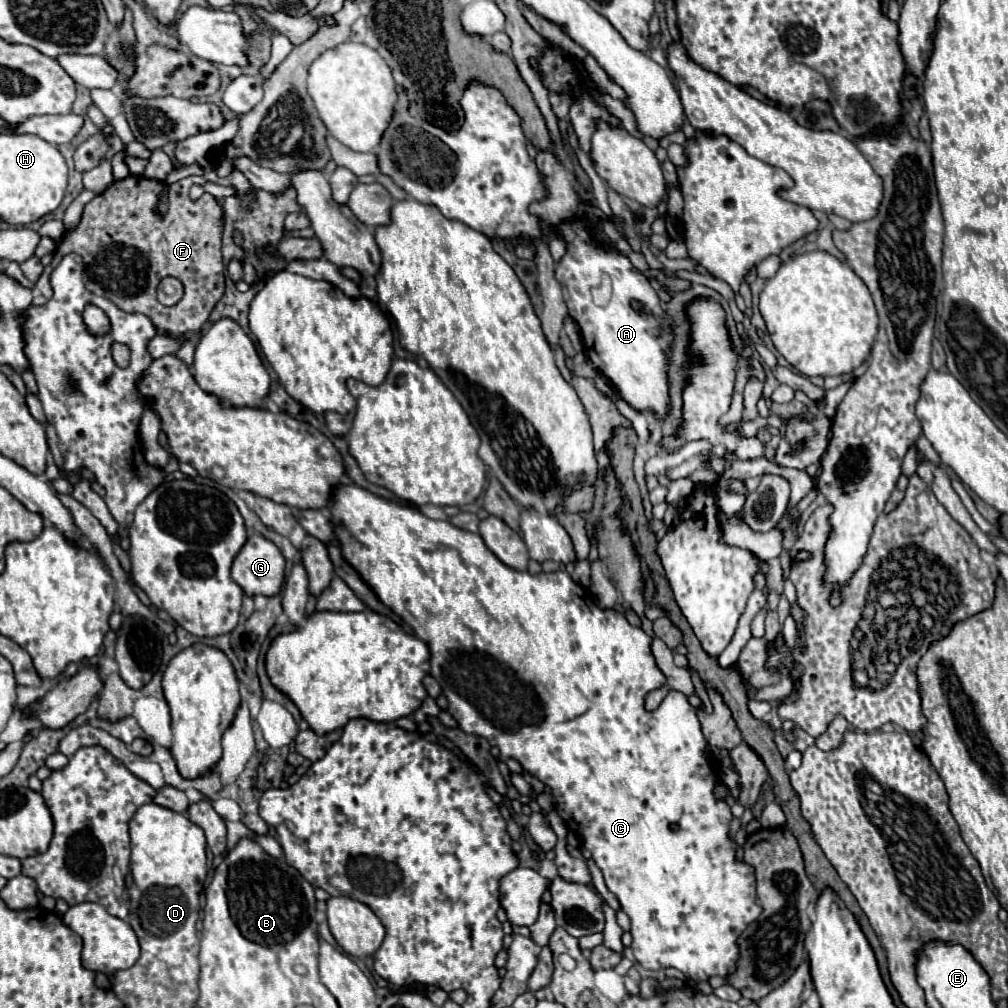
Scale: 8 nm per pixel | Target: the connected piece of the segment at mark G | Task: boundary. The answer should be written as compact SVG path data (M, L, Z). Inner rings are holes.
M250 535L232 563L232 579L250 597L278 595L284 583L284 557L262 535Z

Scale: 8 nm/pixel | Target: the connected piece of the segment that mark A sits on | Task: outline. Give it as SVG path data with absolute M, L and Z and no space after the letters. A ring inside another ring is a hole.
M576 219L576 221L568 221L562 223L558 227L552 229L552 237L562 237L568 245L568 253L562 257L562 261L556 265L556 279L566 287L566 303L568 303L568 313L574 317L574 321L578 323L580 331L582 331L582 339L584 339L584 353L590 357L590 361L596 365L596 369L608 377L608 381L612 383L612 387L616 389L618 397L624 399L632 409L644 413L644 411L652 411L656 417L666 417L670 413L670 385L668 385L668 363L670 363L670 355L672 355L672 319L666 315L666 311L660 305L660 299L656 297L656 291L652 289L650 281L640 275L638 269L634 269L634 265L630 263L628 257L622 257L618 253L616 247L602 247L592 239L590 229L586 229L586 223ZM602 273L608 273L612 277L612 299L606 307L598 307L592 301L590 289L600 285ZM638 301L638 305L642 307L640 311L636 311L632 307L632 303Z

